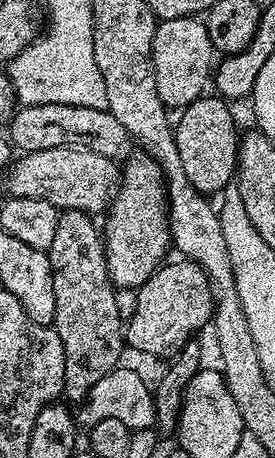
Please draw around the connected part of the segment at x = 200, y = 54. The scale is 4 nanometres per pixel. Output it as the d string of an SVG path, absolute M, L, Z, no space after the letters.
M184 16L158 23L153 39L153 69L157 93L166 109L180 110L198 100L206 91L205 83L208 80L210 83L214 68L213 43L207 34L204 19Z

